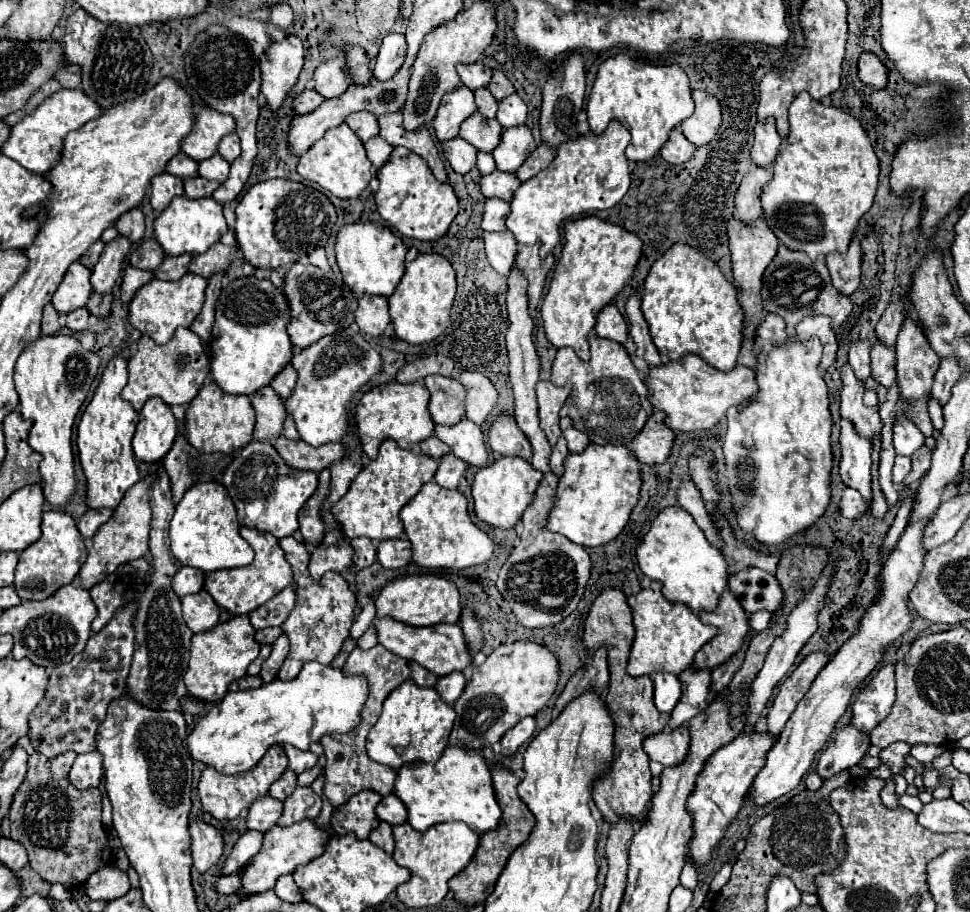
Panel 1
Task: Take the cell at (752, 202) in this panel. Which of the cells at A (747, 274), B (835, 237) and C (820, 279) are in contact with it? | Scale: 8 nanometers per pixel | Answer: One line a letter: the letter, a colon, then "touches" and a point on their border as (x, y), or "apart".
A: touches (745, 223)
B: touches (762, 193)
C: apart

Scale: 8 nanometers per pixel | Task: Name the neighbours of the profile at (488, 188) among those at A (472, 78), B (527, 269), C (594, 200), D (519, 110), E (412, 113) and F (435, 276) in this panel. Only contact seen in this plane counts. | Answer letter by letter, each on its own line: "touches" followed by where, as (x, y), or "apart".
A: apart
B: apart
C: touches (514, 192)
D: apart
E: apart
F: apart

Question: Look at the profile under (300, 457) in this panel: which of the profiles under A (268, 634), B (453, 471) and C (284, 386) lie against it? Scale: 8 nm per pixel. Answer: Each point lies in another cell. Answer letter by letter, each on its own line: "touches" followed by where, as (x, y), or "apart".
A: apart
B: apart
C: apart

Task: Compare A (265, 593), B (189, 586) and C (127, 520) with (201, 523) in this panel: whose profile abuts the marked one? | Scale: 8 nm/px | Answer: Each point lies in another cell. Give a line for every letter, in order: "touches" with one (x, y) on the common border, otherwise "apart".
A: touches (243, 565)
B: touches (195, 568)
C: apart

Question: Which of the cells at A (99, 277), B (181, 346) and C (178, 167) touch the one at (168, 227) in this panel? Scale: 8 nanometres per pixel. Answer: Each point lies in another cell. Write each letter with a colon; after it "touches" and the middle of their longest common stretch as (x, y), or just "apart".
A: apart
B: apart
C: apart

